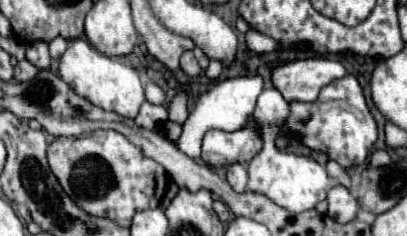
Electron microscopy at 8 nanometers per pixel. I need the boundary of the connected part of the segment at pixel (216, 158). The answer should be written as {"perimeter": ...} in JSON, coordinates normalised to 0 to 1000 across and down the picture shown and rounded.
{"perimeter":[[[609,504],[604,538],[585,555],[511,555],[496,606],[496,674],[516,708],[560,708],[565,691],[614,682],[644,623],[644,581],[634,564],[634,513]]]}

